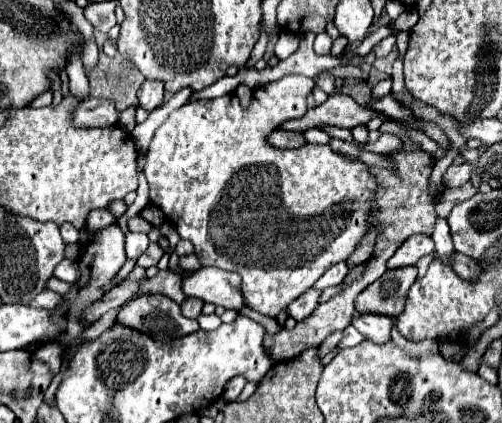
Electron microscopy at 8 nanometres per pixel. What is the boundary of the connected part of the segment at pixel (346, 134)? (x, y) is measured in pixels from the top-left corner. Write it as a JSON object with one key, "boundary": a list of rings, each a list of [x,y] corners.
{"boundary":[[[319,126],[318,128],[327,132],[332,138],[341,139],[347,142],[355,142],[355,139],[352,136],[352,132],[350,129],[342,129],[338,127],[331,126]]]}

